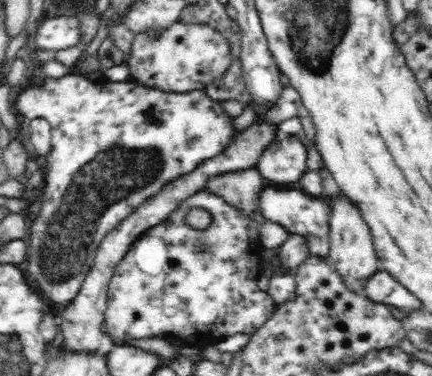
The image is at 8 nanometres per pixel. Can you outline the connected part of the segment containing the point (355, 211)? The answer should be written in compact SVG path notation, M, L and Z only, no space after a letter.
M342 191L340 196L327 196L326 200L331 207L330 213L328 213L329 254L326 260L339 274L347 289L353 293L363 294L366 281L380 269L371 231L363 220L360 210Z

